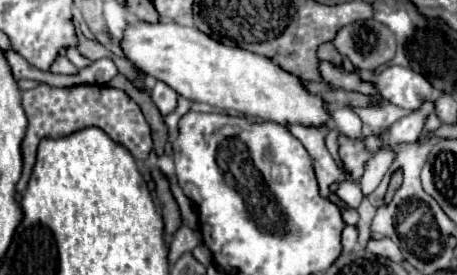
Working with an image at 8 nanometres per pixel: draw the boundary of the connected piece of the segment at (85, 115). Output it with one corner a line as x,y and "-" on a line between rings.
39,84
37,88
23,92
23,108
27,114
27,132
21,142
23,154
23,176
17,182
17,192
21,194
27,188
39,140
45,136
67,136
79,128
99,126
105,130
115,142
123,144
137,160
145,160
153,148
149,124
145,122
141,108
119,88
111,86
71,86
71,88
53,88
49,84

